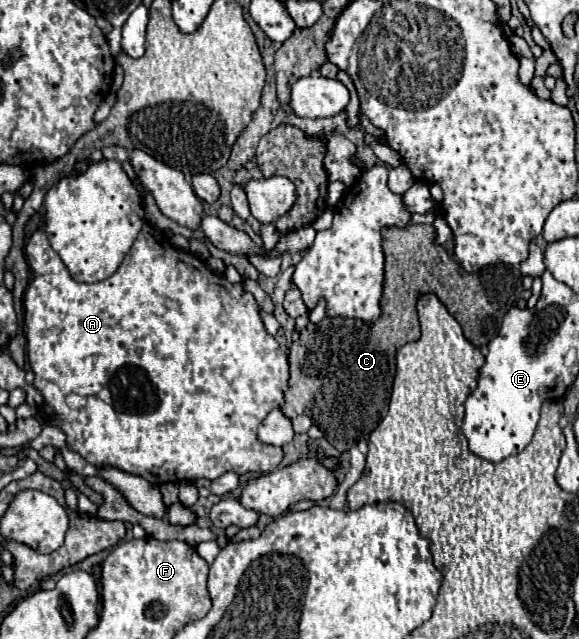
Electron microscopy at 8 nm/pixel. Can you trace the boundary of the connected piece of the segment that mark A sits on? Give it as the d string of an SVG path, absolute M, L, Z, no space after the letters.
M144 224L142 232L134 240L130 252L124 256L124 262L114 272L114 276L96 284L80 284L72 280L60 256L52 250L44 230L36 230L30 236L26 244L26 260L34 274L24 294L24 322L26 322L26 342L28 342L26 354L30 368L36 374L34 388L38 388L46 398L46 406L42 408L42 412L46 416L48 412L56 412L56 418L50 418L50 422L66 432L68 446L72 450L82 454L82 458L86 458L94 466L112 464L128 474L146 478L154 486L166 482L184 482L184 480L194 482L198 478L216 480L226 472L268 474L278 468L278 464L284 458L282 448L260 442L256 432L260 422L266 418L266 414L284 402L284 394L288 390L288 358L282 352L280 344L276 348L276 338L266 332L264 322L260 318L260 308L254 296L244 288L244 282L226 284L226 278L222 274L216 272L212 274L212 270L202 260L198 260L190 252L172 246L170 240L150 224Z

